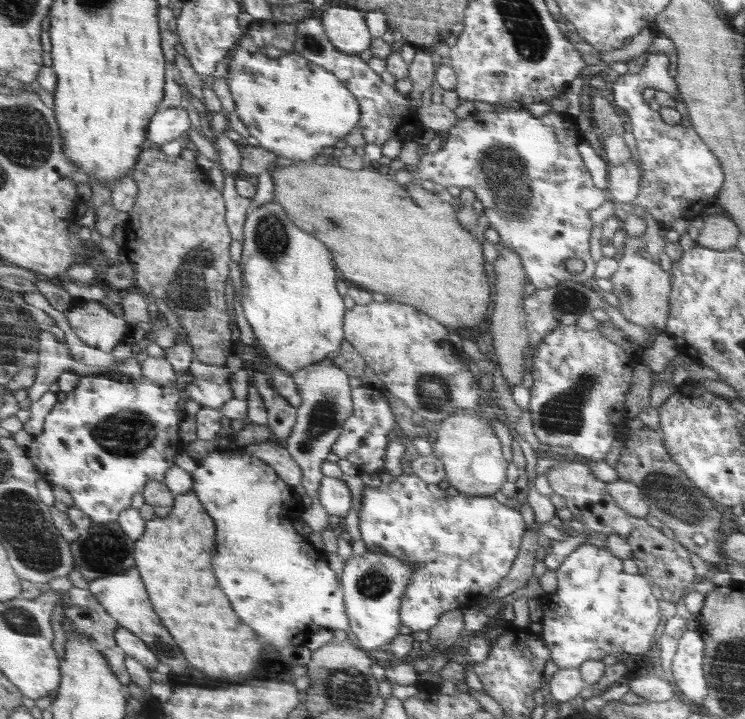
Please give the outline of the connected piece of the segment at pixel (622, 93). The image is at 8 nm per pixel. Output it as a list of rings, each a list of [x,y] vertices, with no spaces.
[[[663,52],[651,53],[646,56],[644,66],[640,69],[640,72],[617,76],[611,82],[614,102],[625,110],[624,119],[636,140],[638,154],[640,160],[642,160],[644,170],[638,196],[630,202],[634,207],[633,214],[640,219],[644,219],[643,216],[650,214],[656,220],[662,232],[672,230],[672,223],[676,219],[693,220],[704,216],[704,208],[716,201],[716,196],[725,182],[724,168],[721,166],[720,159],[709,149],[709,146],[706,146],[705,142],[702,142],[697,131],[692,126],[686,127],[681,124],[679,126],[668,126],[661,119],[659,111],[653,111],[649,107],[649,103],[644,101],[642,97],[643,90],[646,90],[646,88],[664,91],[675,99],[680,96],[674,77],[669,75],[669,60]]]

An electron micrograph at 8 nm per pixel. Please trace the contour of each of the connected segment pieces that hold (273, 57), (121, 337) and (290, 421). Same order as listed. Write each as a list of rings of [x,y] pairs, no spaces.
[[[255,20],[238,41],[238,49],[230,59],[229,73],[223,83],[231,90],[240,120],[248,128],[250,136],[258,139],[260,147],[278,157],[308,160],[320,154],[322,148],[336,144],[356,124],[360,124],[361,105],[337,75],[296,53],[296,32],[294,23]]]
[[[83,302],[77,304],[67,312],[68,320],[78,336],[94,348],[105,352],[112,352],[120,344],[125,344],[133,333],[134,324],[129,323],[125,316],[120,317],[105,308],[100,302]]]
[[[255,367],[252,373],[257,391],[268,411],[265,426],[270,428],[273,437],[282,442],[291,435],[297,419],[297,407],[286,402],[285,397],[280,396],[271,386],[269,378],[259,367]]]

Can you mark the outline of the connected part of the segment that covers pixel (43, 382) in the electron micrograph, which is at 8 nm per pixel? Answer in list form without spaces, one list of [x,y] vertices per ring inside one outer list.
[[[43,328],[40,368],[37,381],[27,387],[28,397],[33,402],[38,402],[46,392],[50,392],[52,384],[56,384],[64,372],[78,372],[81,368],[80,363],[72,357],[69,346]]]

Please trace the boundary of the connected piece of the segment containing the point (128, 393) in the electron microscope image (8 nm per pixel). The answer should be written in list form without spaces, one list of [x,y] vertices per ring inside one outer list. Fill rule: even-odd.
[[[86,370],[67,399],[58,402],[46,416],[44,430],[35,437],[28,454],[40,474],[55,486],[68,489],[75,501],[74,506],[84,510],[96,523],[118,521],[121,514],[132,507],[132,498],[136,494],[143,493],[152,481],[164,482],[168,471],[176,466],[176,456],[182,452],[180,430],[184,416],[187,416],[180,402],[194,400],[203,407],[219,409],[232,397],[229,382],[218,384],[196,380],[180,392],[176,384],[164,386],[146,377],[136,381]]]

